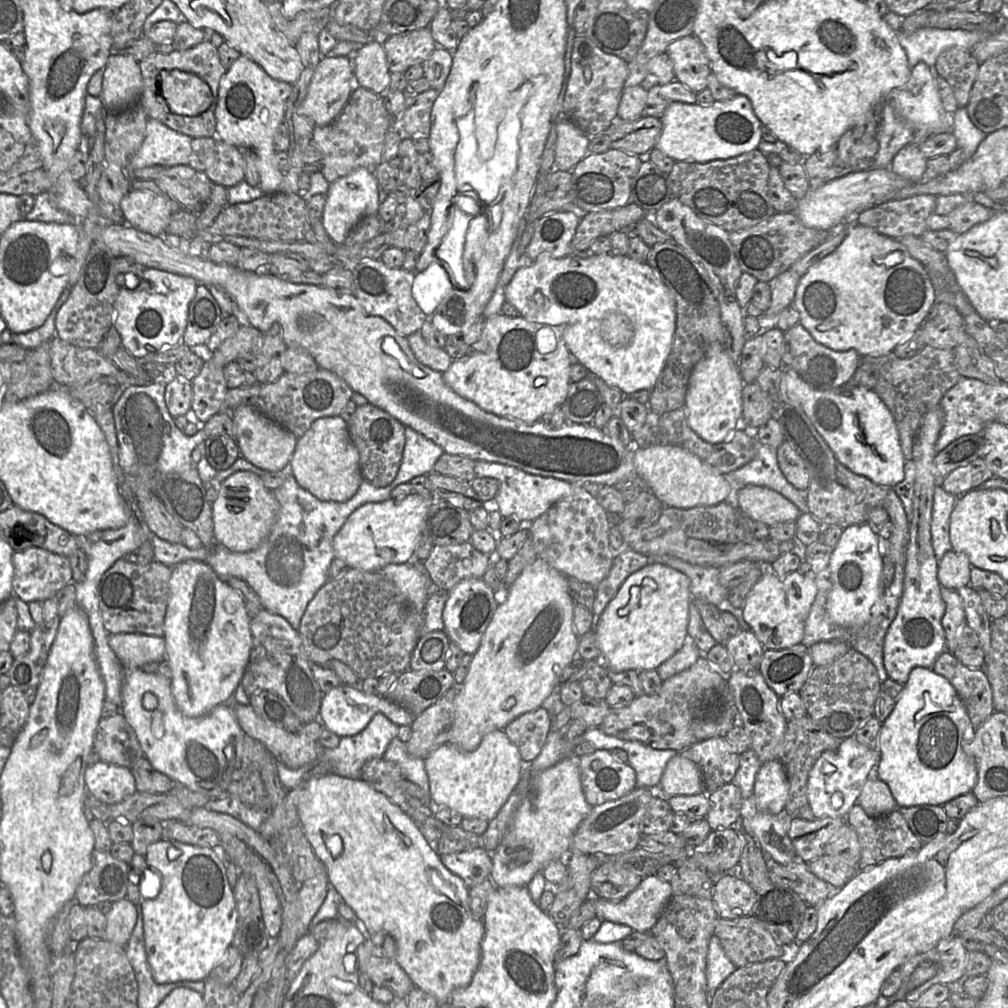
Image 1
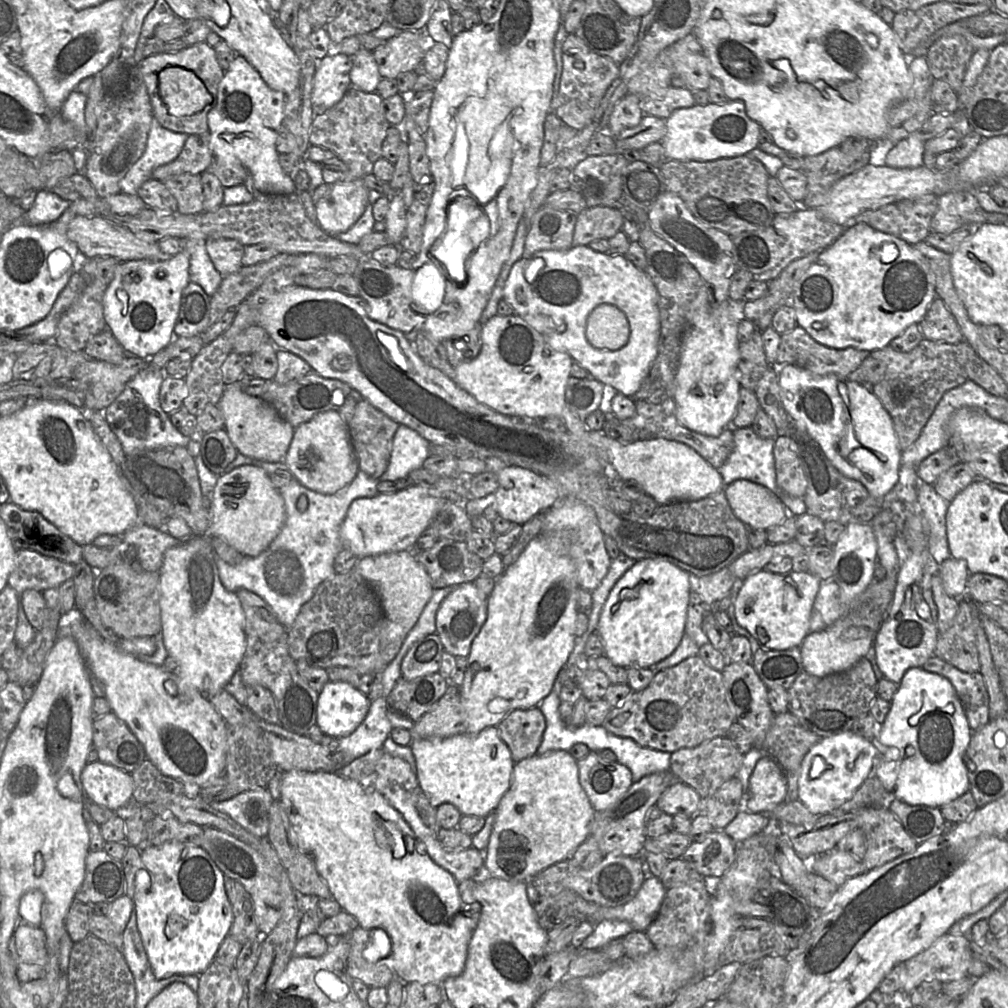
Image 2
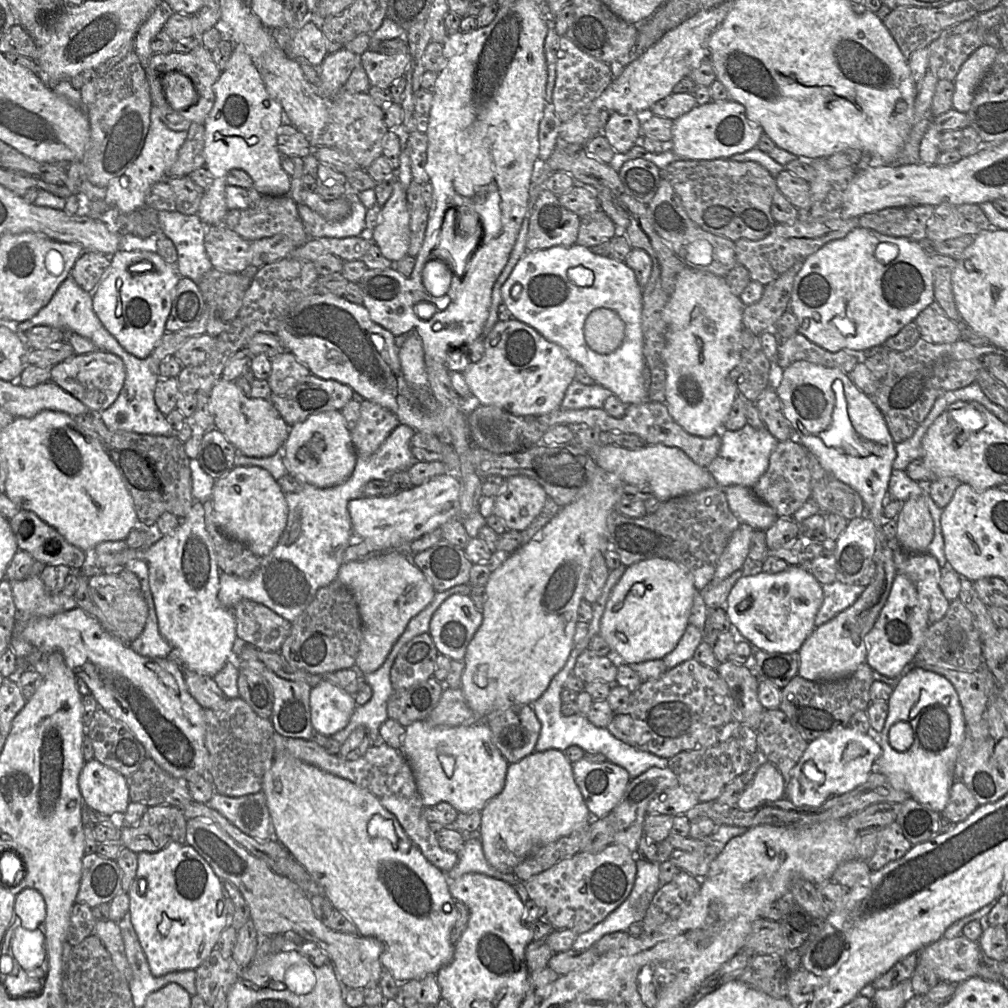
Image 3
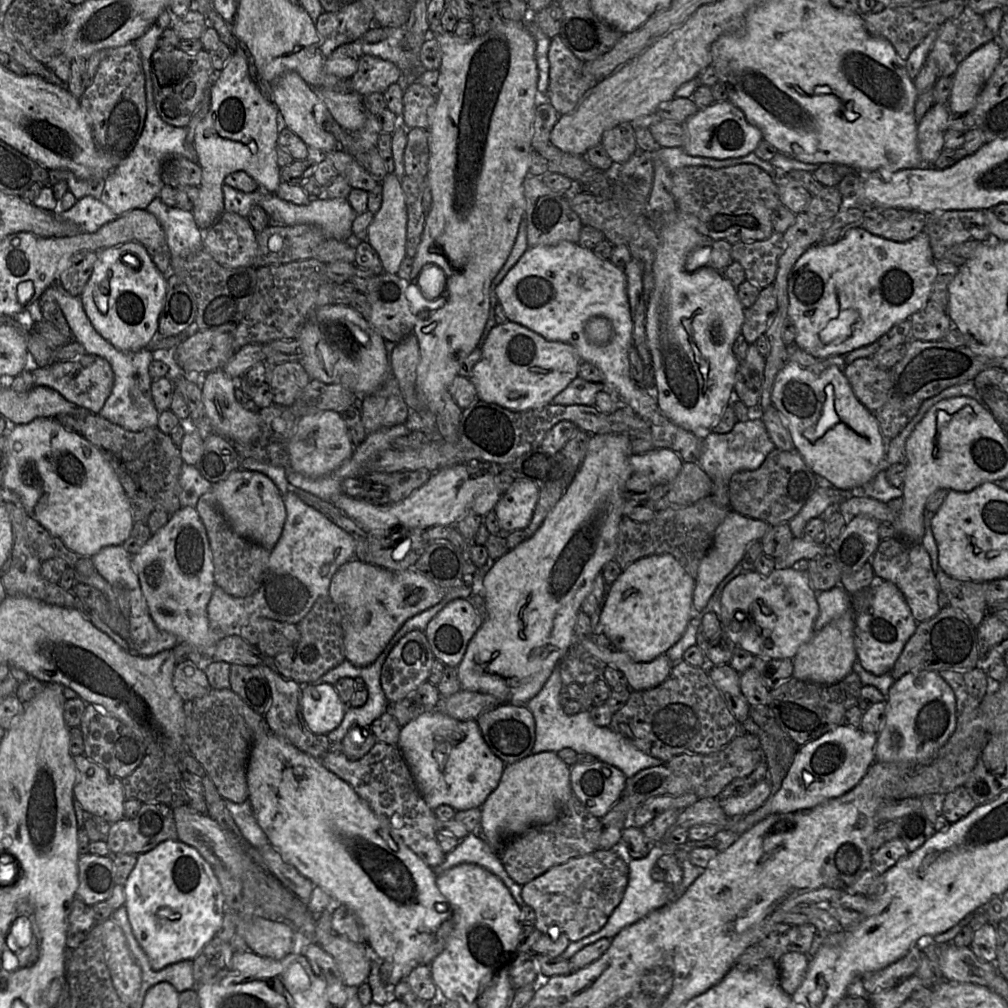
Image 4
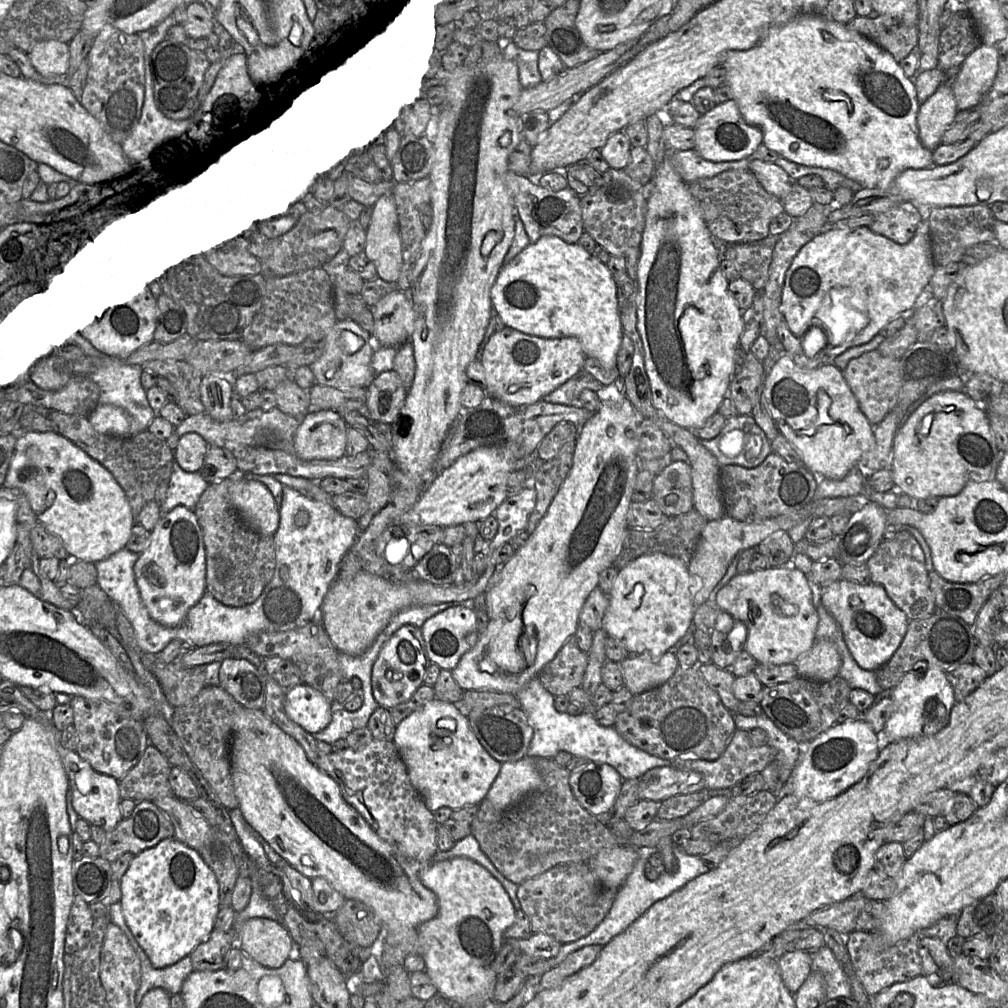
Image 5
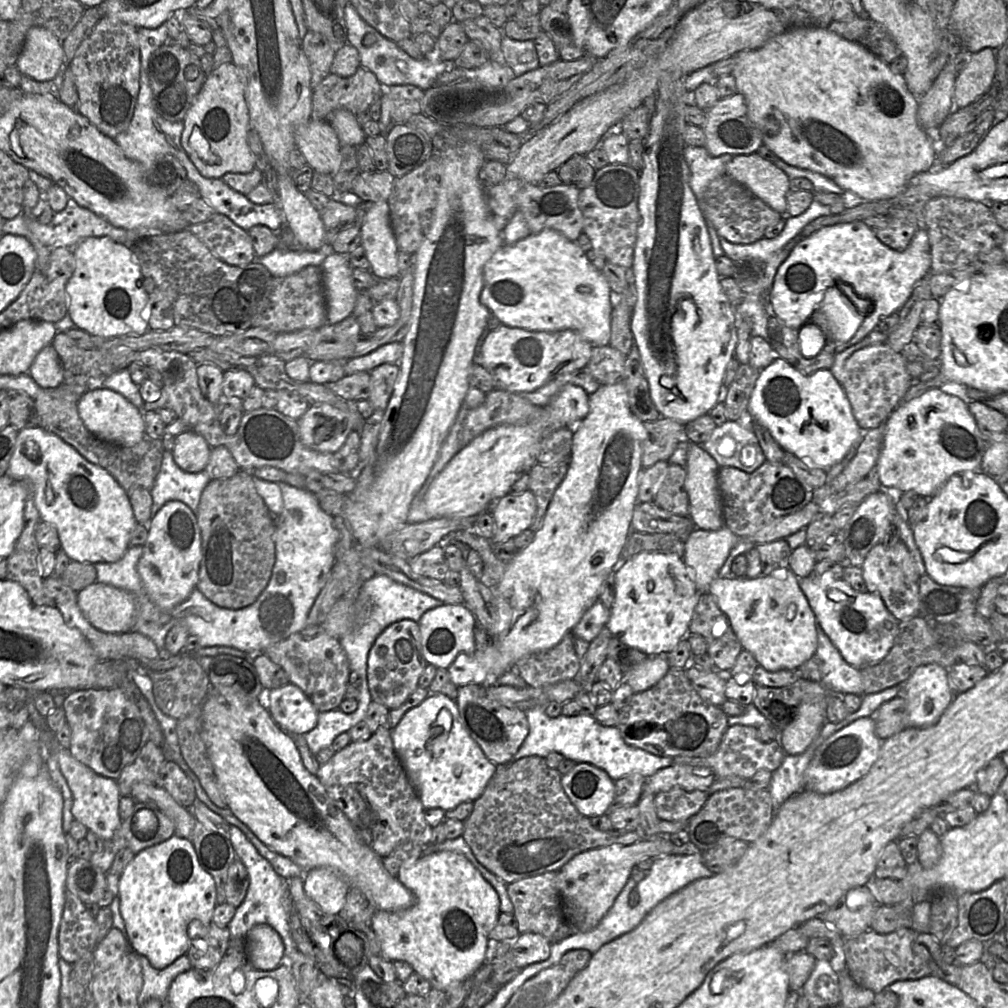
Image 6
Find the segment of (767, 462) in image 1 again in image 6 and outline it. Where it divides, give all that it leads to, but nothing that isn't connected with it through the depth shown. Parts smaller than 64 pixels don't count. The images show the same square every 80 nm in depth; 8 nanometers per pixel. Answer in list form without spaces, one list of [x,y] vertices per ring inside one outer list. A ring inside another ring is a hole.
[[[726,420],[718,425],[710,438],[701,445],[719,467],[734,467],[751,473],[765,461],[753,427],[744,427],[738,421]]]

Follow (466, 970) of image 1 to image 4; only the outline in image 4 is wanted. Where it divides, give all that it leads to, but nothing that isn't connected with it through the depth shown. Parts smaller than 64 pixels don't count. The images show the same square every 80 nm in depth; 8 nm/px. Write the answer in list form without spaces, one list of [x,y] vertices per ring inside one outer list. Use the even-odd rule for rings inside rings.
[[[271,730],[256,734],[247,761],[246,778],[248,801],[251,803],[258,824],[267,835],[269,843],[280,852],[286,861],[294,865],[302,875],[309,878],[315,886],[324,889],[333,898],[335,904],[344,904],[351,908],[364,928],[366,943],[372,947],[382,960],[388,960],[393,963],[394,968],[390,983],[386,987],[394,987],[401,979],[406,978],[415,967],[425,965],[423,964],[423,959],[429,950],[436,931],[444,921],[452,917],[452,907],[436,885],[437,874],[434,869],[427,865],[404,843],[387,817],[376,814],[347,782],[327,770],[306,752],[284,738],[277,736]]]

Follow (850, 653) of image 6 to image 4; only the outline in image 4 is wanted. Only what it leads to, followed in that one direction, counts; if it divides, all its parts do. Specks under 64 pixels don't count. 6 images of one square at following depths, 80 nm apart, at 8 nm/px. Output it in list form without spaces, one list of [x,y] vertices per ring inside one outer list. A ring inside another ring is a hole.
[[[874,573],[870,589],[852,594],[852,607],[856,612],[854,640],[860,664],[875,675],[889,674],[918,624],[903,593],[894,583]]]

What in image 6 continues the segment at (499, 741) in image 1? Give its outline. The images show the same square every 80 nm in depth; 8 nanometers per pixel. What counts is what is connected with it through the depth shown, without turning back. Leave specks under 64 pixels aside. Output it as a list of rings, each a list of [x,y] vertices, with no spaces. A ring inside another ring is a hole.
[[[430,694],[421,704],[407,711],[391,733],[396,755],[425,809],[449,811],[463,802],[474,802],[496,772],[497,765],[485,756],[462,725],[456,702],[443,694]]]

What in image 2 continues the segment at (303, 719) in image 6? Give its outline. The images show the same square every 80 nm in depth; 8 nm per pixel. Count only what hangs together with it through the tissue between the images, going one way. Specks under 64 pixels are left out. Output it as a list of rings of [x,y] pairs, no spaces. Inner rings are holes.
[[[328,681],[318,694],[316,724],[325,735],[341,738],[365,719],[371,701],[359,688]]]

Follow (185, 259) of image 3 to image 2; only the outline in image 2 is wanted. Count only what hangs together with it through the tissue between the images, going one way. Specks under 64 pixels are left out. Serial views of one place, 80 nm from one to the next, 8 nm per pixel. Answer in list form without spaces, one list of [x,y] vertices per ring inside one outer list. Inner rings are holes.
[[[180,238],[183,251],[189,256],[189,275],[191,281],[200,285],[208,296],[218,290],[223,275],[214,267],[206,251],[206,240],[203,238]]]

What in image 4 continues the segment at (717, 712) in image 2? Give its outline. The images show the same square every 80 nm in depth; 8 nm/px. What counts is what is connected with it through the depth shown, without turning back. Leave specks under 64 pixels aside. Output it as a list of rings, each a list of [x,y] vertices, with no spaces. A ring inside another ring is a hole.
[[[683,660],[674,664],[670,675],[660,685],[647,690],[631,691],[626,704],[613,714],[609,728],[637,749],[664,762],[680,754],[708,755],[718,752],[741,731],[739,721],[710,679],[708,670]]]

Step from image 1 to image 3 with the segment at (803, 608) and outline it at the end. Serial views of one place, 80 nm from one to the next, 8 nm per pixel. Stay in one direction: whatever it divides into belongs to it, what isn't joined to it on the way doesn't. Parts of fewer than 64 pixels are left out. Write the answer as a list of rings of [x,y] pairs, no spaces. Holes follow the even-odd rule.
[[[796,566],[775,574],[760,572],[737,580],[726,600],[726,614],[740,634],[769,653],[793,653],[800,650],[804,641],[815,629],[815,618],[823,602],[823,585],[811,573]]]

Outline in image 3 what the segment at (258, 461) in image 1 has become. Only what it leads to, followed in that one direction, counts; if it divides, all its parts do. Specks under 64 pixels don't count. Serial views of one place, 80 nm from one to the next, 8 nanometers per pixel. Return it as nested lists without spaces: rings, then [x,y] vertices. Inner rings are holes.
[[[221,378],[209,394],[209,407],[214,426],[238,450],[250,457],[269,457],[284,447],[290,427],[270,400],[245,396],[233,381]]]

